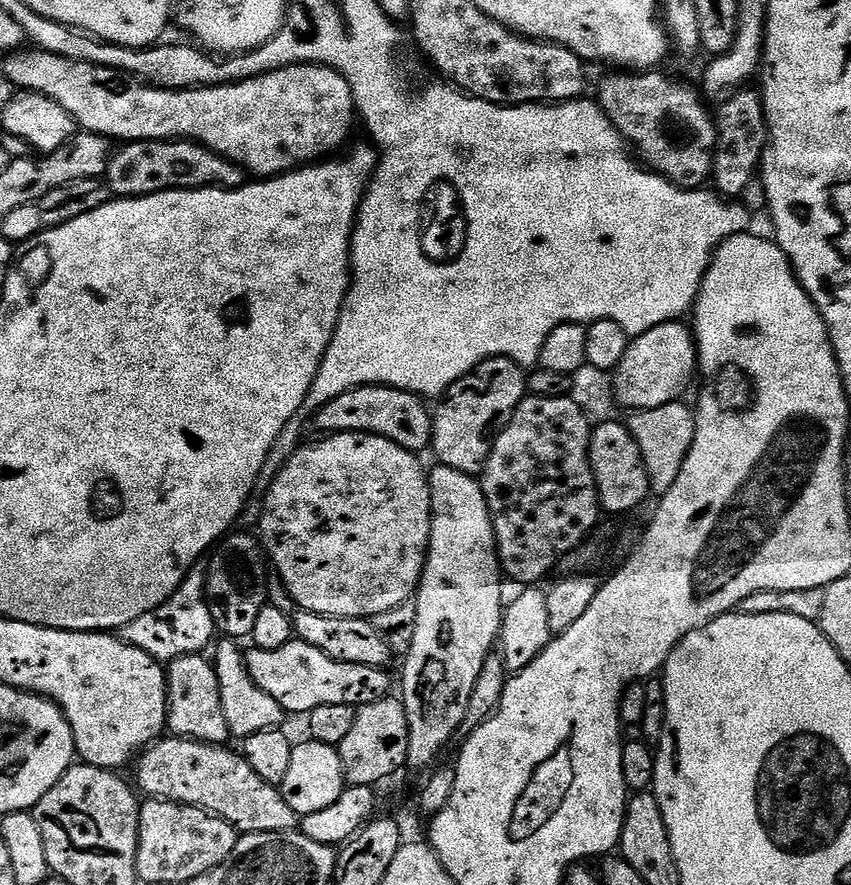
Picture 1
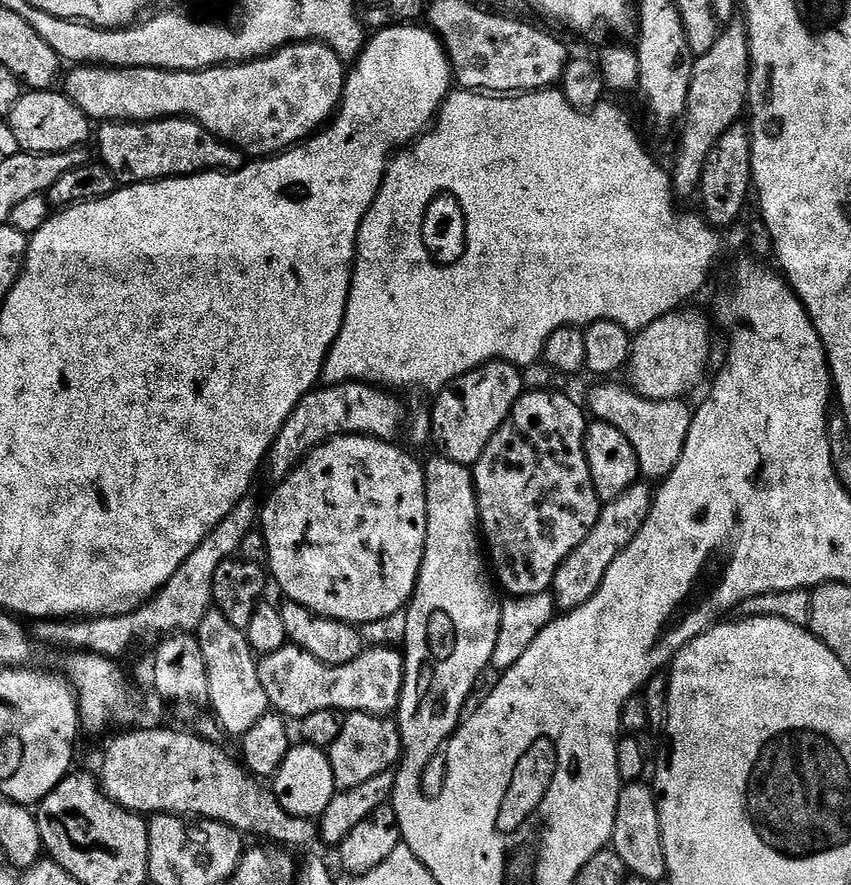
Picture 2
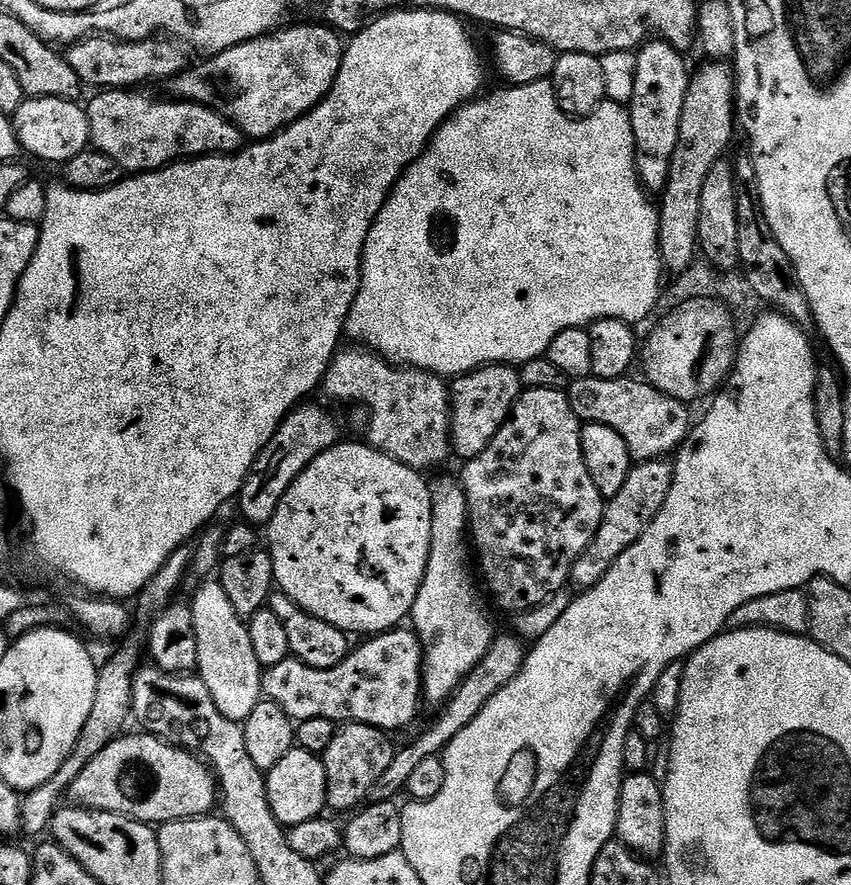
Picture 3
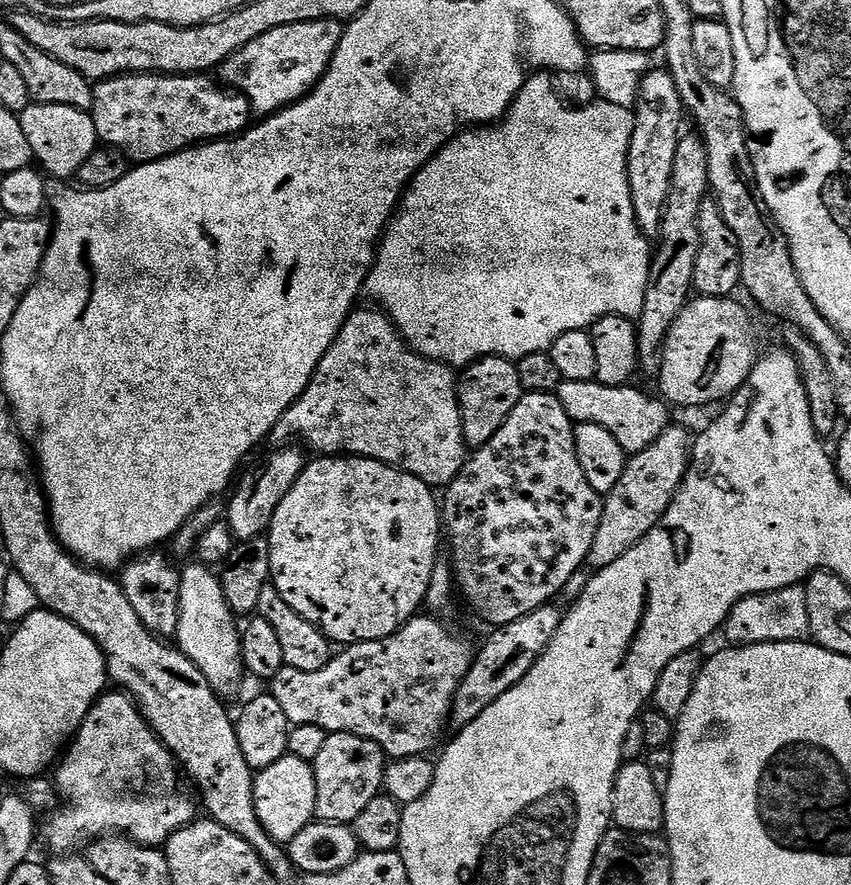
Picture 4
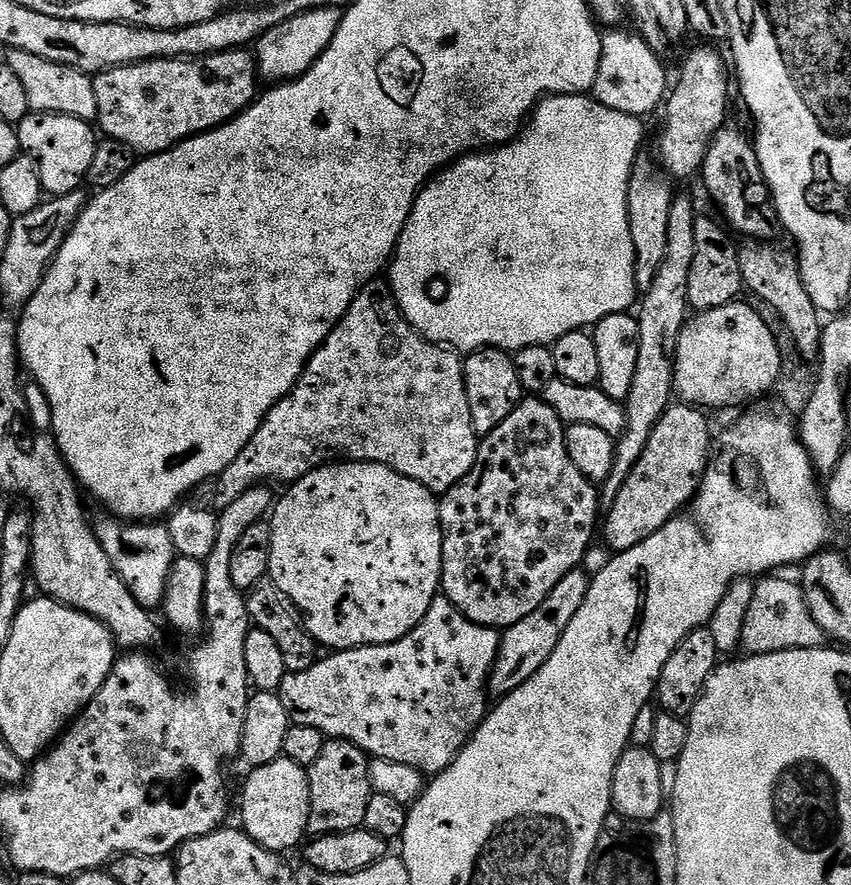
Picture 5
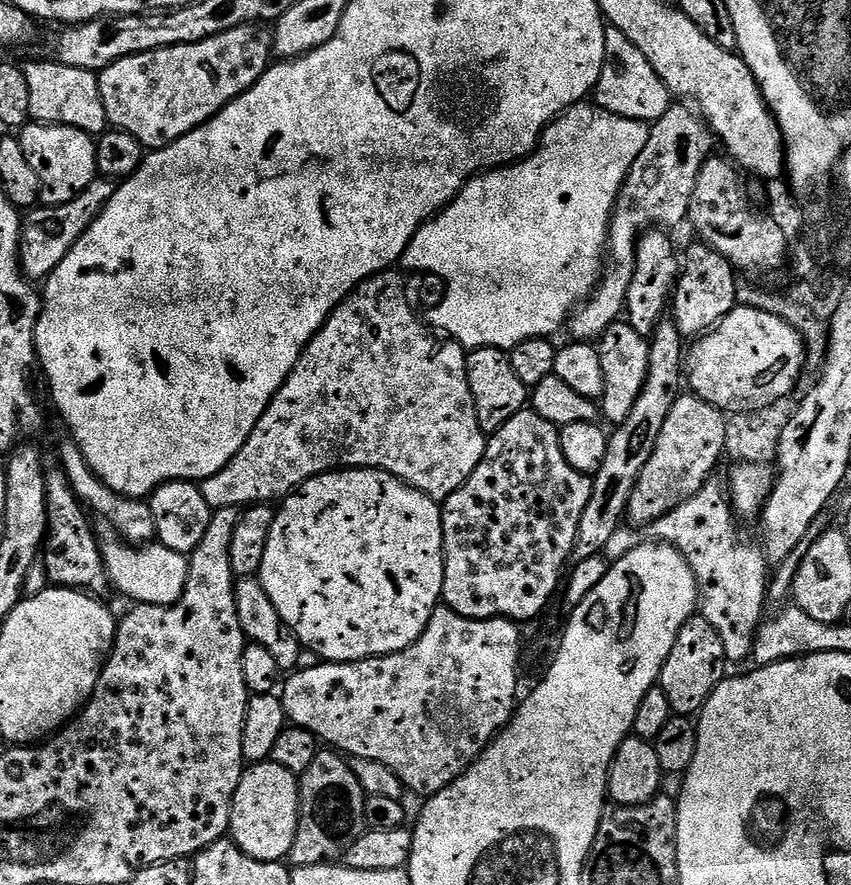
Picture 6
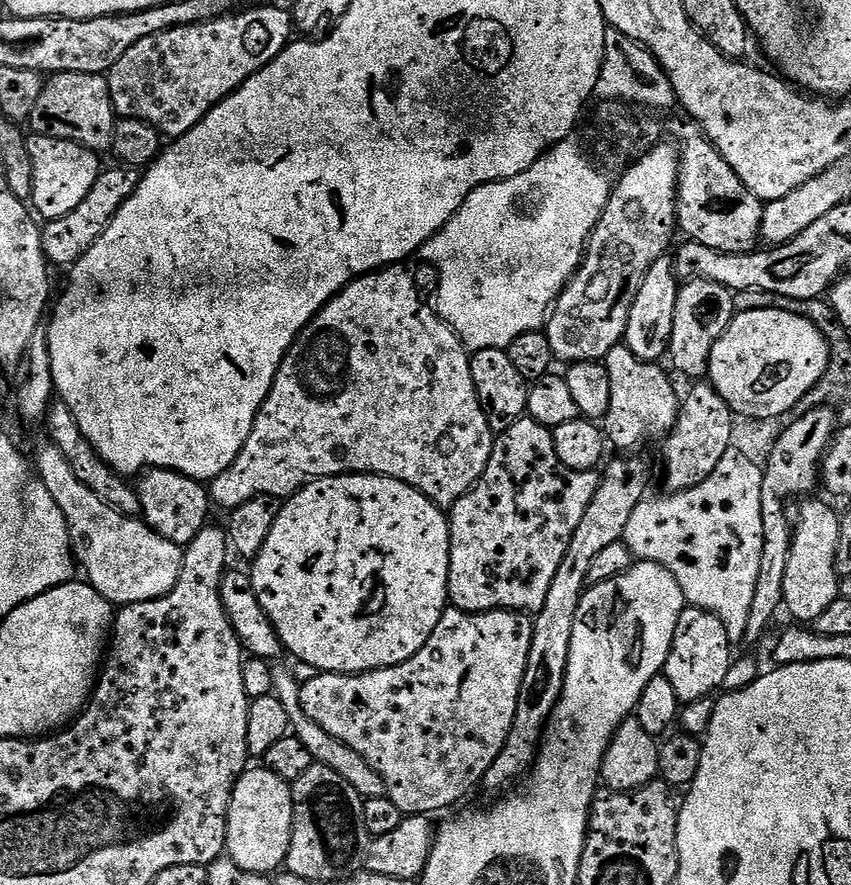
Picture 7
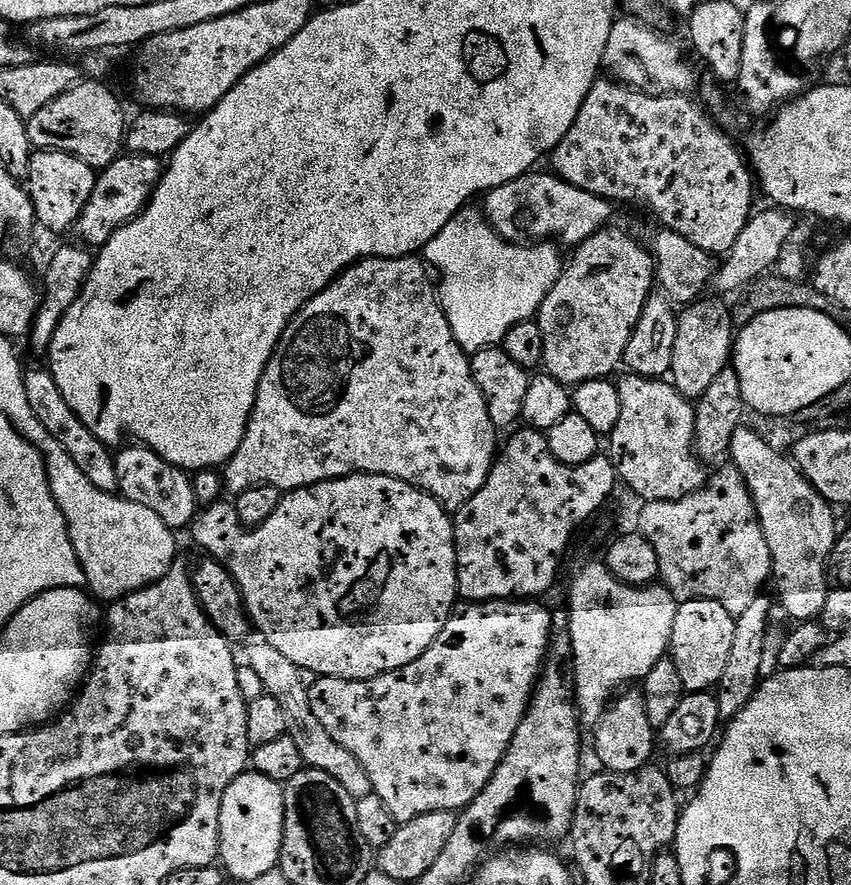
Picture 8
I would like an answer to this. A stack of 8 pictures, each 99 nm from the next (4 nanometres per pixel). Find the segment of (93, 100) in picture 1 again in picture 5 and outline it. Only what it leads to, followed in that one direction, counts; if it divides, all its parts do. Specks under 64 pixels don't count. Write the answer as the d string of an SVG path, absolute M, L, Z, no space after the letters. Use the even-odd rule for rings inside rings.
M315 8L306 14L298 14L282 26L274 26L266 34L262 34L254 45L256 67L259 75L268 82L287 82L305 76L318 62L320 55L328 49L334 34L338 34L338 26L342 12L339 8Z

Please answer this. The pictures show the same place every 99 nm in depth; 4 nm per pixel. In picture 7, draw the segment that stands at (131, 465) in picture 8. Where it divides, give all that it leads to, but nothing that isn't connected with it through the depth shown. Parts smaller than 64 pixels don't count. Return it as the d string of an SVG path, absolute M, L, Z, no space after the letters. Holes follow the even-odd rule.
M153 468L139 477L135 489L144 523L170 542L186 546L194 542L194 538L198 538L198 534L209 523L210 492L199 480L192 480L180 472L171 472L165 468Z

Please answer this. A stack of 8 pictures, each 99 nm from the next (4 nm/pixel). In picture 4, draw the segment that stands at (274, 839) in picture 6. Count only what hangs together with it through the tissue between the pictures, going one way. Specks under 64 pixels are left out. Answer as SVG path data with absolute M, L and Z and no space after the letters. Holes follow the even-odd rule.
M283 756L274 766L266 766L255 773L254 808L258 810L258 818L277 842L287 845L294 834L302 834L306 826L316 820L316 799L318 786L314 782L314 770L311 763L302 758Z

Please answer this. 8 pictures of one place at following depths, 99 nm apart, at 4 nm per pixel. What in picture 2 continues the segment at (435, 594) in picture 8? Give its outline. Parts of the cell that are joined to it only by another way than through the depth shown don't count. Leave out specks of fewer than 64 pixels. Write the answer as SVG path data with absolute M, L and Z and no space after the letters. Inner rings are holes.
M335 436L332 440L325 440L316 445L308 455L292 469L286 479L275 485L272 497L262 504L262 511L258 521L266 538L268 547L267 571L276 579L276 584L285 593L287 599L306 606L317 616L328 616L332 620L341 620L347 624L365 626L376 624L396 611L403 609L411 601L412 591L420 577L420 567L426 546L426 482L424 481L424 464L416 461L408 452L399 448L399 443L378 440L375 436Z

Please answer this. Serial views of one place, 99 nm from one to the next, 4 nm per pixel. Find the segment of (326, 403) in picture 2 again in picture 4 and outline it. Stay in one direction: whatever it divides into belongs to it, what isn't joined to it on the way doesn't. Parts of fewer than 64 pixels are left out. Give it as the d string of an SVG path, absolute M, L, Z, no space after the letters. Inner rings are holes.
M280 446L272 451L276 452L269 454L265 464L250 469L248 473L245 471L239 477L240 485L238 485L238 480L235 485L236 493L234 493L235 488L231 493L232 501L230 499L227 501L226 523L236 535L237 541L254 540L267 533L270 522L274 518L274 510L278 510L278 506L282 506L282 498L286 498L286 494L290 494L290 486L294 486L294 482L298 482L304 469L306 456L299 447Z

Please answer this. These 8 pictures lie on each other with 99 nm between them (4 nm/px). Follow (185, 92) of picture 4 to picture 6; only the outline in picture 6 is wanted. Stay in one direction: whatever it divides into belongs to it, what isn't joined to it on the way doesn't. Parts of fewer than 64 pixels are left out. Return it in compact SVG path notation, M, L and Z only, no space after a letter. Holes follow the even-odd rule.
M243 24L234 30L226 30L214 34L214 38L206 38L202 42L194 42L193 44L179 44L178 46L166 46L158 50L150 50L142 54L134 54L122 58L118 62L114 62L109 68L104 68L98 73L100 78L100 89L102 90L102 106L106 106L106 118L109 125L117 132L125 132L126 134L134 134L134 138L138 138L138 142L146 150L155 150L157 148L165 148L168 144L172 144L178 138L182 138L186 134L190 134L198 126L202 126L210 118L214 118L221 112L226 105L234 102L234 98L238 98L246 90L250 90L250 86L254 86L254 82L258 82L258 78L262 78L262 74L268 69L274 60L274 36L271 31L268 32L267 27L260 24Z

